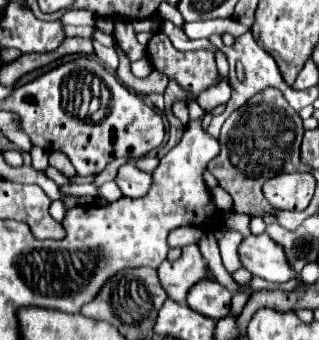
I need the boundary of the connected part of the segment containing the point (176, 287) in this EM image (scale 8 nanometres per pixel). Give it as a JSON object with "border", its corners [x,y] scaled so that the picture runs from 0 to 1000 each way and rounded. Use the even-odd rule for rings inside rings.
{"border":[[[618,718],[574,729],[574,753],[549,771],[511,771],[492,788],[498,824],[524,859],[530,882],[574,888],[592,847],[624,824],[649,818],[649,771],[636,765]]]}

